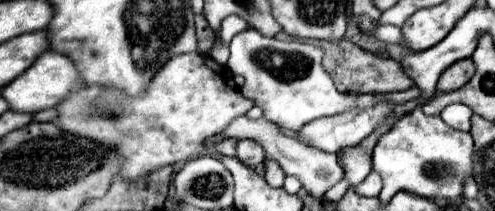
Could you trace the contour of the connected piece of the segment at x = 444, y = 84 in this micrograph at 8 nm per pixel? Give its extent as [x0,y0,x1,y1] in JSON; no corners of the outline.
[437,58,475,92]

